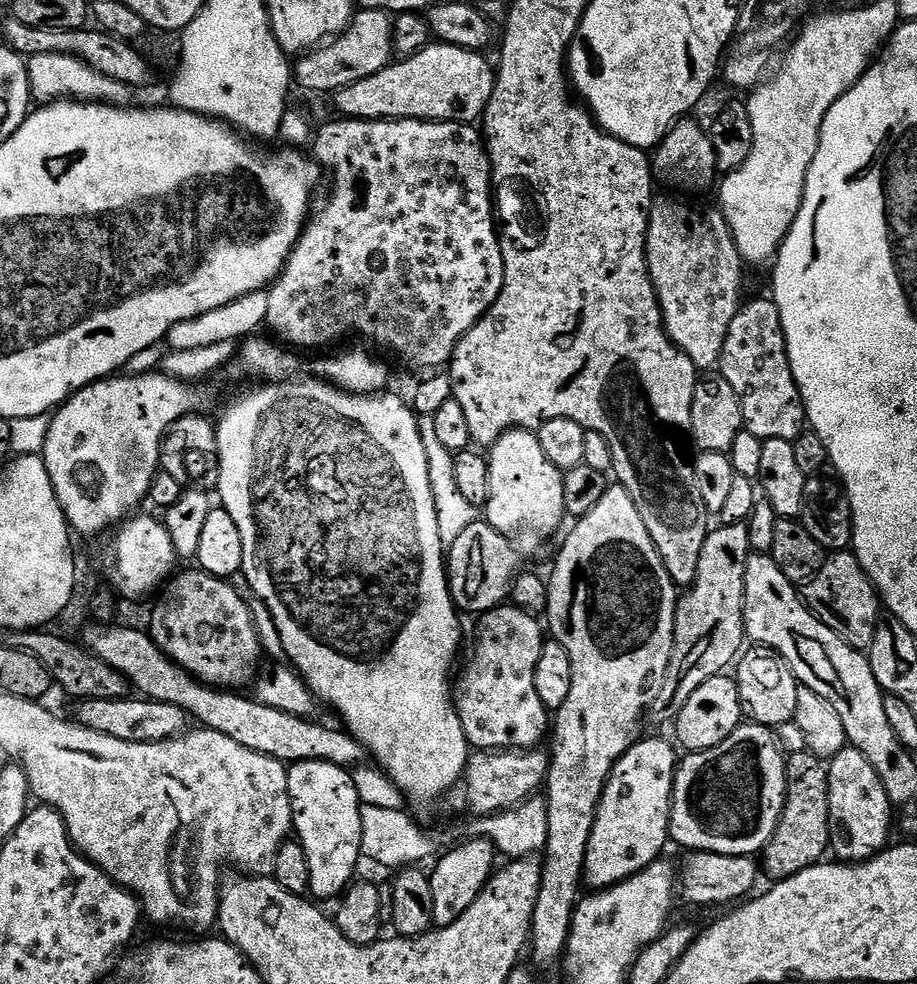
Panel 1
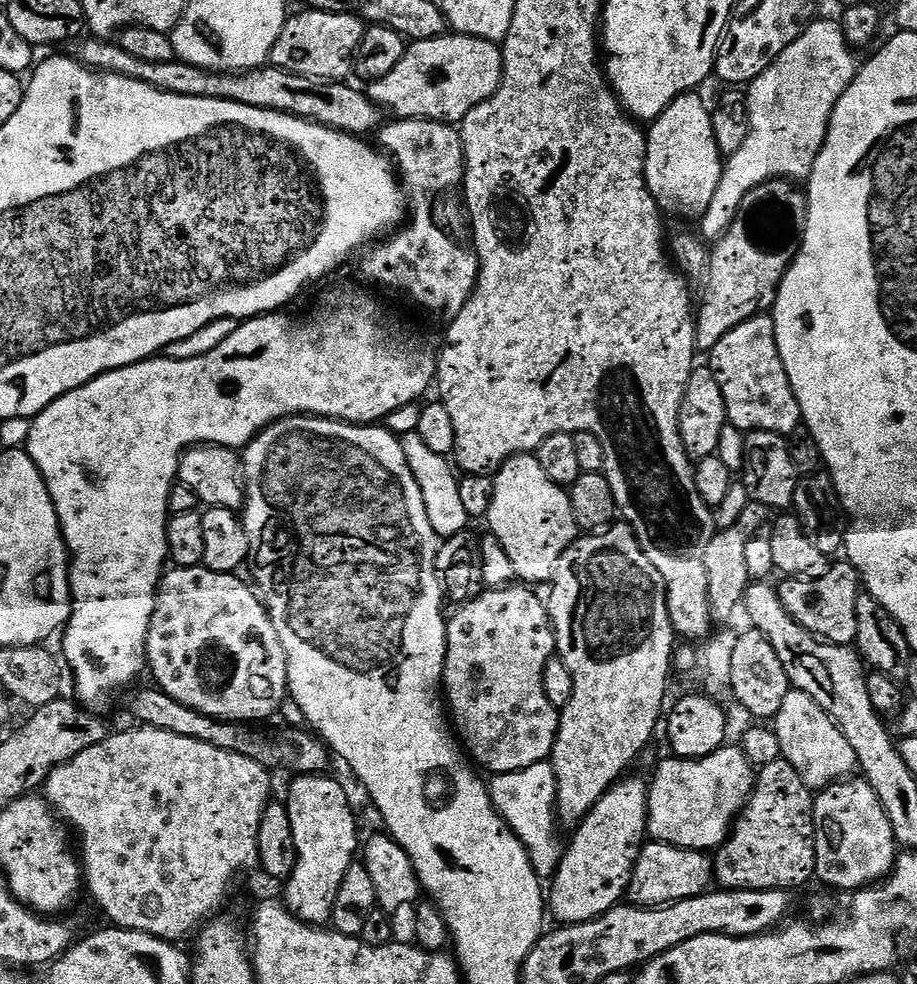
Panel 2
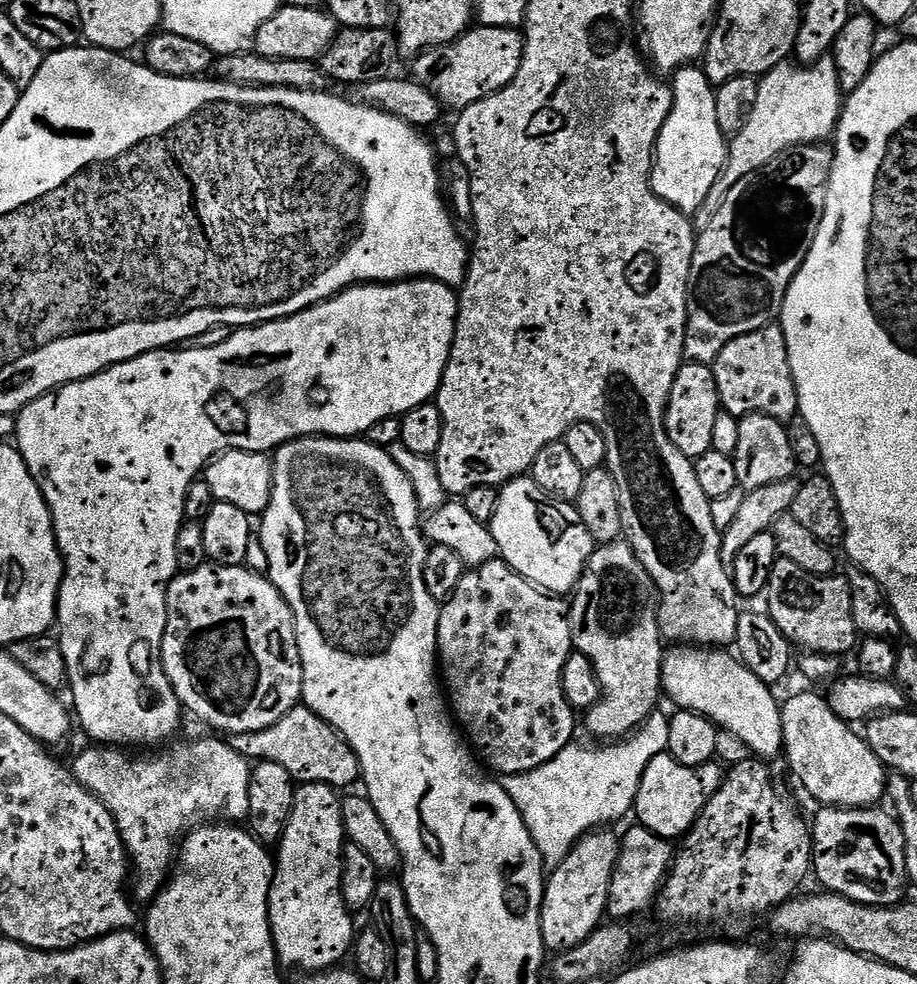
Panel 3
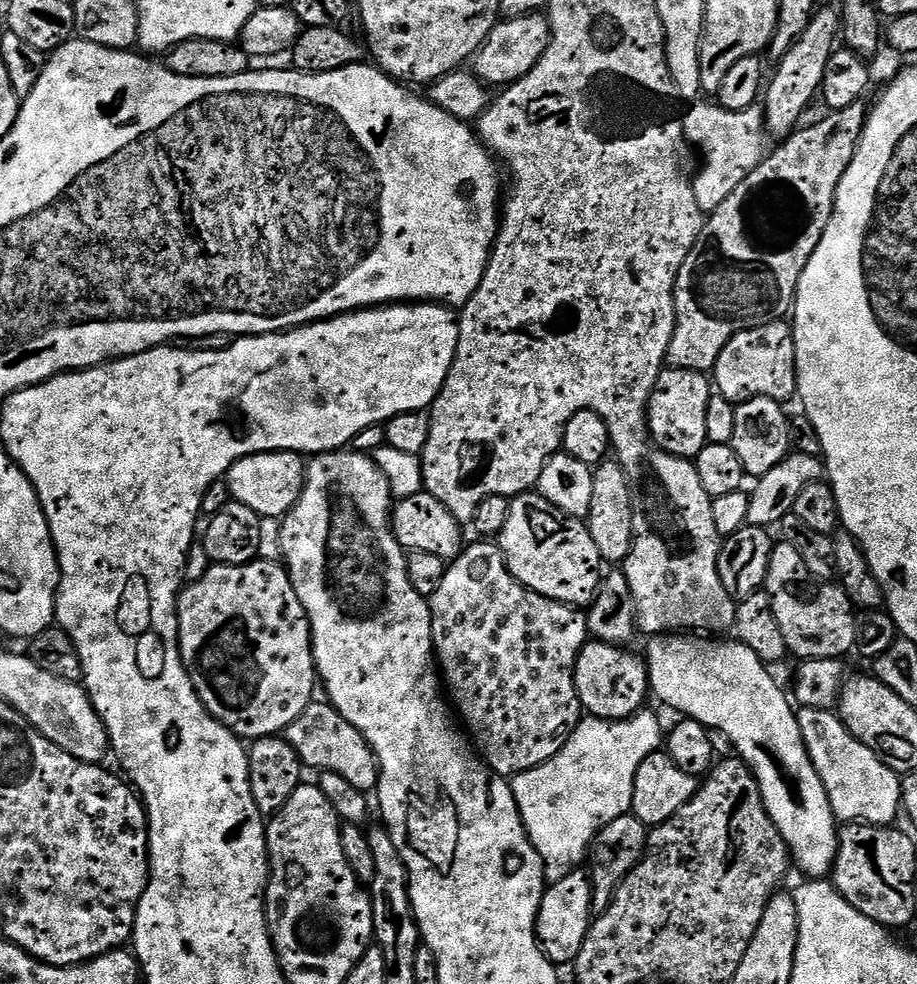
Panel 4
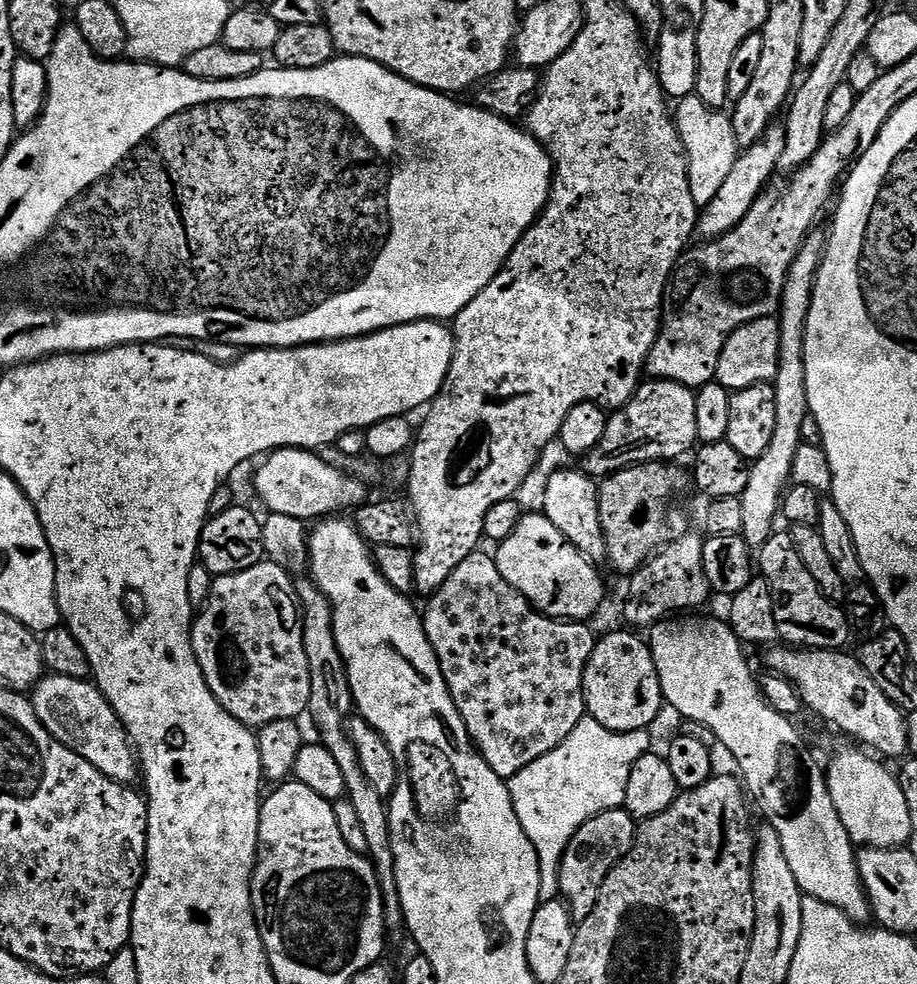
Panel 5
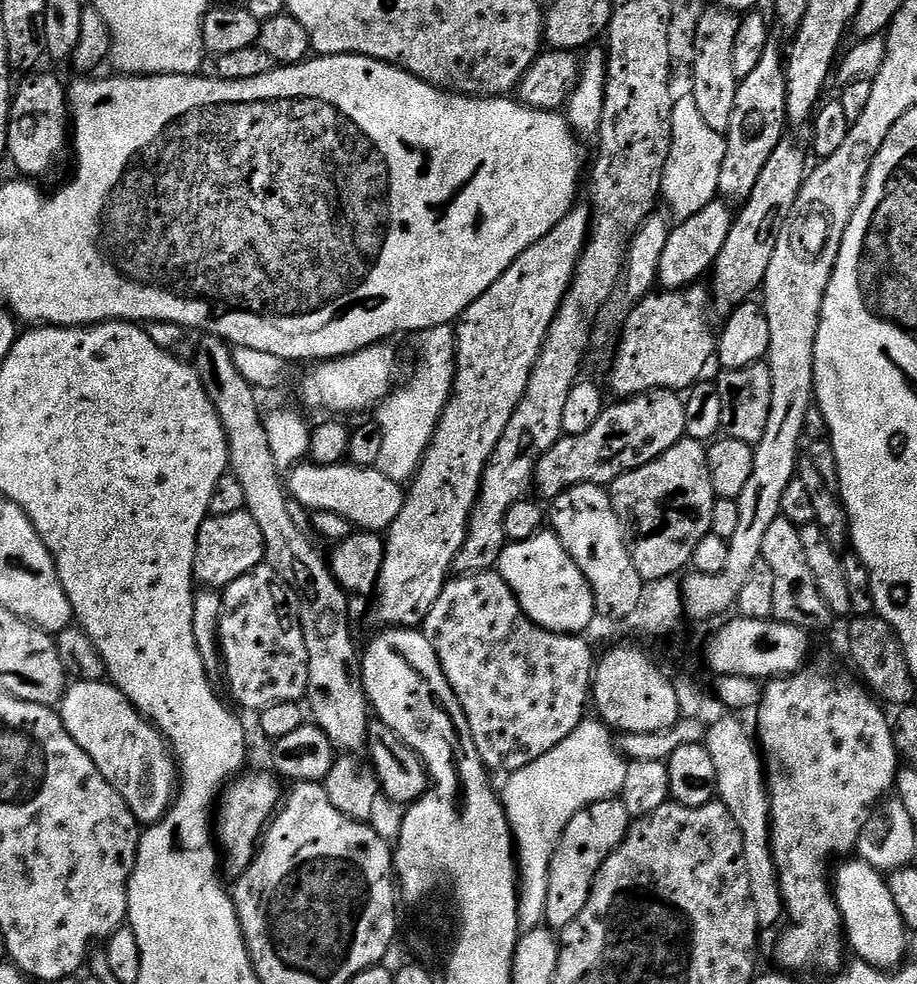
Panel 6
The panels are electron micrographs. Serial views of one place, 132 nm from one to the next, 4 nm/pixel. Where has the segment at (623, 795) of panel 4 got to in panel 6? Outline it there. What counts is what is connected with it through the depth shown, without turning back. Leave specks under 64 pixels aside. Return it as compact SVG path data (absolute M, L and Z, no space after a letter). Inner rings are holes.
M585 718L554 750L511 773L504 792L502 788L504 812L508 815L518 857L518 922L524 932L544 924L550 862L570 818L594 802L619 797L626 782L629 761L618 751L617 741L611 735L607 724L596 718Z

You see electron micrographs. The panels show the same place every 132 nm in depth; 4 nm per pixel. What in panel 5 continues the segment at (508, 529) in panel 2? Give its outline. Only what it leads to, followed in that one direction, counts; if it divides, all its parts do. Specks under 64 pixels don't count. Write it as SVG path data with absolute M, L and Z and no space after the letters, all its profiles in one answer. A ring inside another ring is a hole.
M543 514L521 515L510 538L499 541L494 559L502 578L521 592L537 612L558 620L587 621L604 600L604 580L593 561L584 557Z

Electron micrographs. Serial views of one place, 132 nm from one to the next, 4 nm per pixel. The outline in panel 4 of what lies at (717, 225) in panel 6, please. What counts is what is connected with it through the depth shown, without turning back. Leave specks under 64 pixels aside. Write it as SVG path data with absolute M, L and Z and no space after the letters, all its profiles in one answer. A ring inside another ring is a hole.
M821 7L812 16L810 26L802 30L798 42L786 50L782 59L775 61L776 73L771 73L766 87L762 92L762 107L764 110L764 127L767 135L787 138L797 131L804 111L812 104L812 99L821 95L826 64L832 53L838 48L838 41L842 36L842 16L832 8Z

